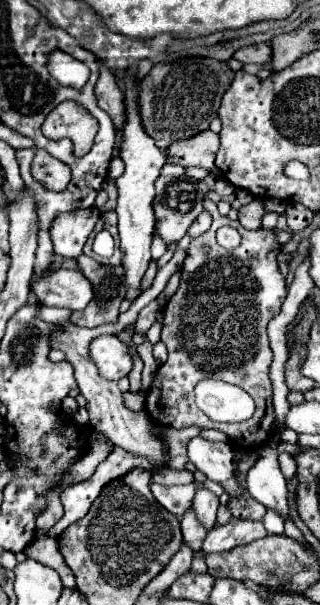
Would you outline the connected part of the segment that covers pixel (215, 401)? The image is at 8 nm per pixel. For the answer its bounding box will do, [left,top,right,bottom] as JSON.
[195,380,256,422]

